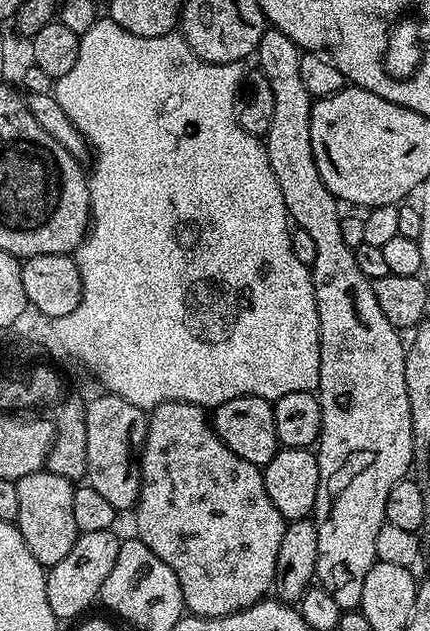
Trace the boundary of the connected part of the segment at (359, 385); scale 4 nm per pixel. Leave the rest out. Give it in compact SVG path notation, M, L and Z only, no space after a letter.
M267 27L258 43L256 61L258 60L257 67L264 74L264 78L268 78L268 86L272 90L272 122L268 126L264 137L268 162L272 166L272 174L276 174L276 182L280 182L280 194L284 194L287 217L301 231L308 233L316 246L316 262L310 268L310 277L314 283L314 293L316 294L318 321L320 321L320 370L318 371L316 395L322 411L322 433L319 434L316 445L316 455L320 466L320 486L316 490L316 502L312 513L312 519L316 526L316 554L318 555L318 575L316 580L321 587L328 589L332 594L332 598L336 598L336 602L343 610L354 610L362 603L364 578L368 578L368 570L372 570L372 566L376 562L376 534L380 534L380 526L386 523L388 494L392 491L392 486L396 486L396 482L407 479L409 472L406 471L412 468L414 464L412 410L408 406L408 385L404 382L404 362L406 361L407 345L404 340L402 344L401 338L398 337L401 336L399 329L394 328L392 322L388 322L388 318L384 318L384 310L380 310L380 302L376 302L372 281L364 274L360 274L360 266L356 266L354 249L348 246L348 242L344 242L344 237L340 234L342 216L340 211L338 212L338 208L340 209L339 201L334 199L334 195L330 193L328 186L324 186L324 182L320 178L320 170L316 170L316 158L312 154L312 130L310 129L312 97L308 94L308 90L304 90L304 81L300 78L301 57L302 52L292 42L292 38L288 38L286 34L280 34L280 30Z

